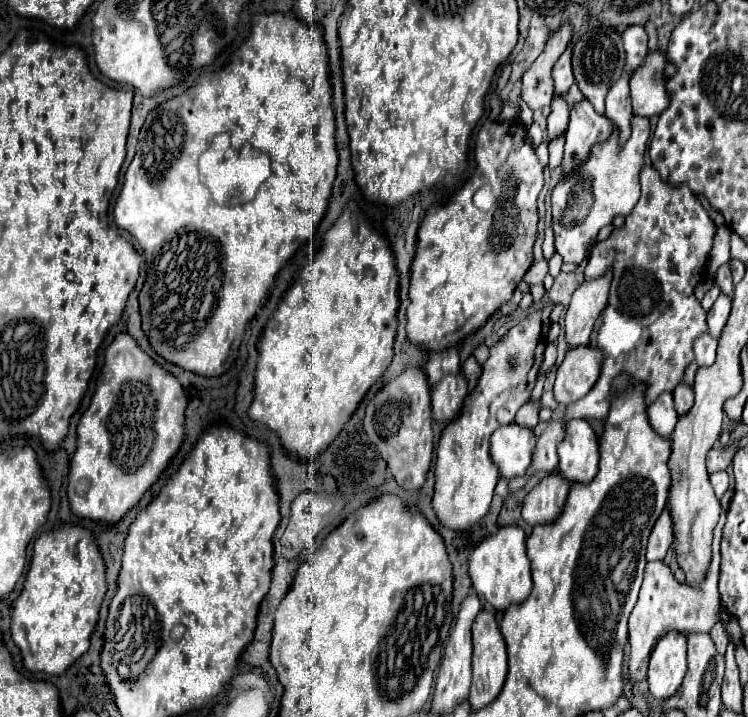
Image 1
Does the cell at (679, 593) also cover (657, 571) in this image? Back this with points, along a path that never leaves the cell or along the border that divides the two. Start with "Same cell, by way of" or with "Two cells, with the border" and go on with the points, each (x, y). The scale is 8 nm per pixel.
Same cell, by way of (669, 581)

